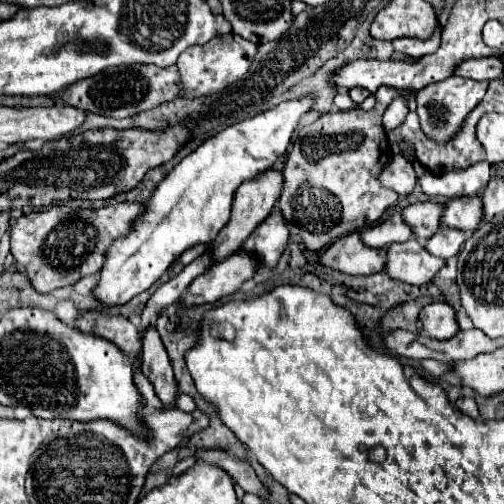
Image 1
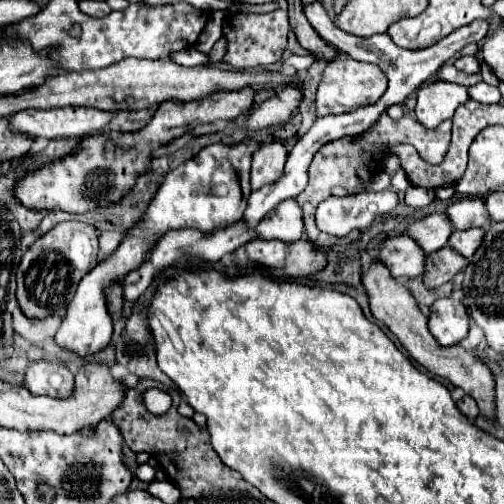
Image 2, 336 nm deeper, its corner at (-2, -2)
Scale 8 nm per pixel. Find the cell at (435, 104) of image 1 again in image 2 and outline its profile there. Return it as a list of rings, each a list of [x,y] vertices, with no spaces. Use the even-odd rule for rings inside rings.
[[[432,81],[416,91],[416,101],[416,119],[424,127],[434,129],[442,121],[452,119],[456,107],[468,101],[468,89],[448,81]]]

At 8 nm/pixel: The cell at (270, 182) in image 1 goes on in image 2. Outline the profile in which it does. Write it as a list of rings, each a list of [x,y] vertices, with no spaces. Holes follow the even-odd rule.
[[[268,141],[262,143],[256,153],[252,155],[252,171],[250,171],[250,183],[252,189],[260,189],[262,185],[274,183],[278,177],[282,177],[284,163],[286,163],[286,147],[280,141]]]

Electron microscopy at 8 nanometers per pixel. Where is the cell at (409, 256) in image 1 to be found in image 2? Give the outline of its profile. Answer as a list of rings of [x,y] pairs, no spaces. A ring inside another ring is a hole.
[[[446,245],[440,251],[434,251],[434,253],[428,255],[424,283],[428,287],[440,287],[440,285],[448,283],[466,265],[468,265],[468,259]]]

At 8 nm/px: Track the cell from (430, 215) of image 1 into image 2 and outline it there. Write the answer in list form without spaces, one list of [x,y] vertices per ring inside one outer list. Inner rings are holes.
[[[464,197],[460,201],[454,201],[446,213],[450,215],[450,221],[454,229],[470,229],[470,227],[488,227],[490,225],[490,213],[486,213],[486,205],[480,197]]]

